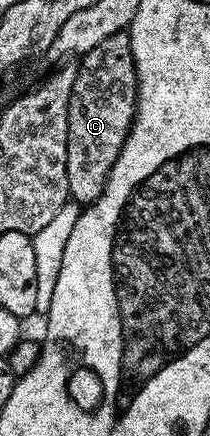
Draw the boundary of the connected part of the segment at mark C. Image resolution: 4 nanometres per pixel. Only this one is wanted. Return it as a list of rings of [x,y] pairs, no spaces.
[[[129,30],[120,33],[112,33],[105,41],[100,41],[92,49],[88,49],[86,55],[81,56],[76,63],[76,81],[72,81],[72,97],[68,97],[68,193],[70,199],[79,205],[95,203],[101,197],[104,185],[112,173],[112,165],[116,165],[116,157],[120,157],[120,149],[124,149],[124,141],[130,132],[130,126],[134,123],[134,111],[138,107],[138,74],[136,73],[136,61],[132,57],[132,41]]]

